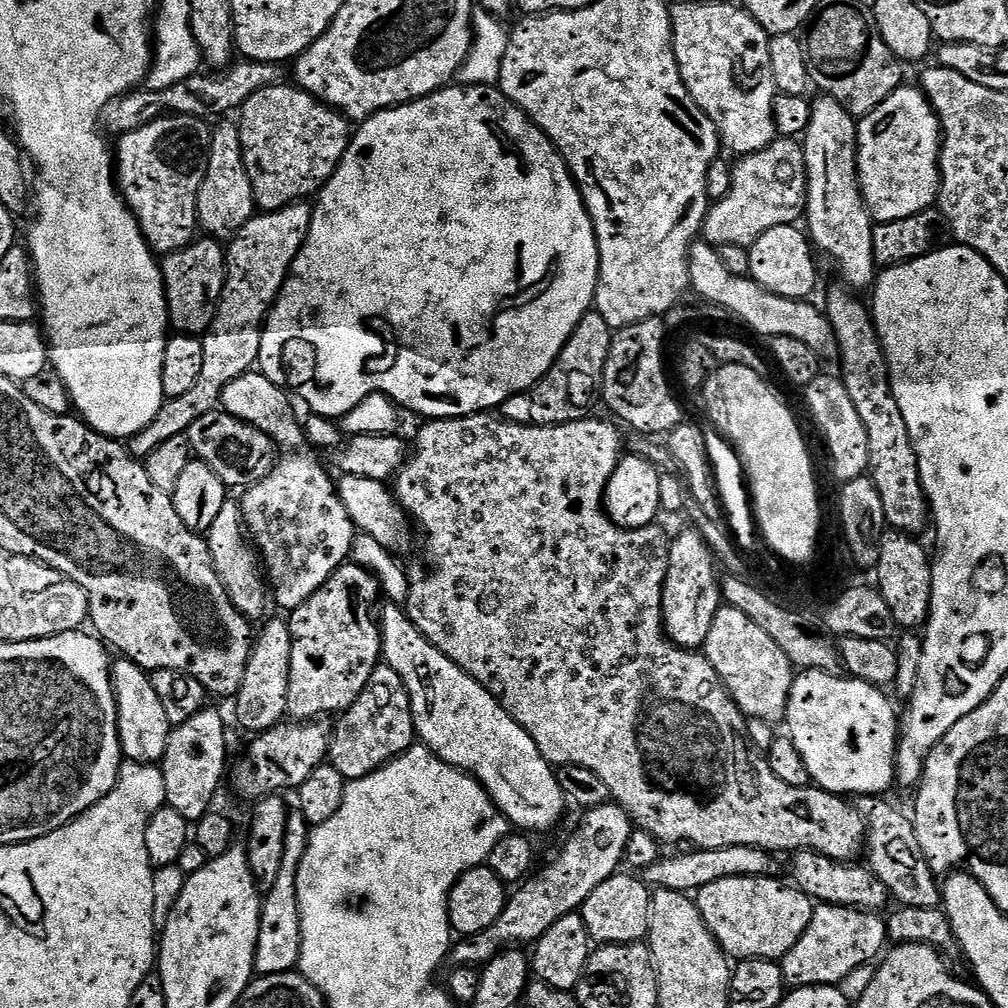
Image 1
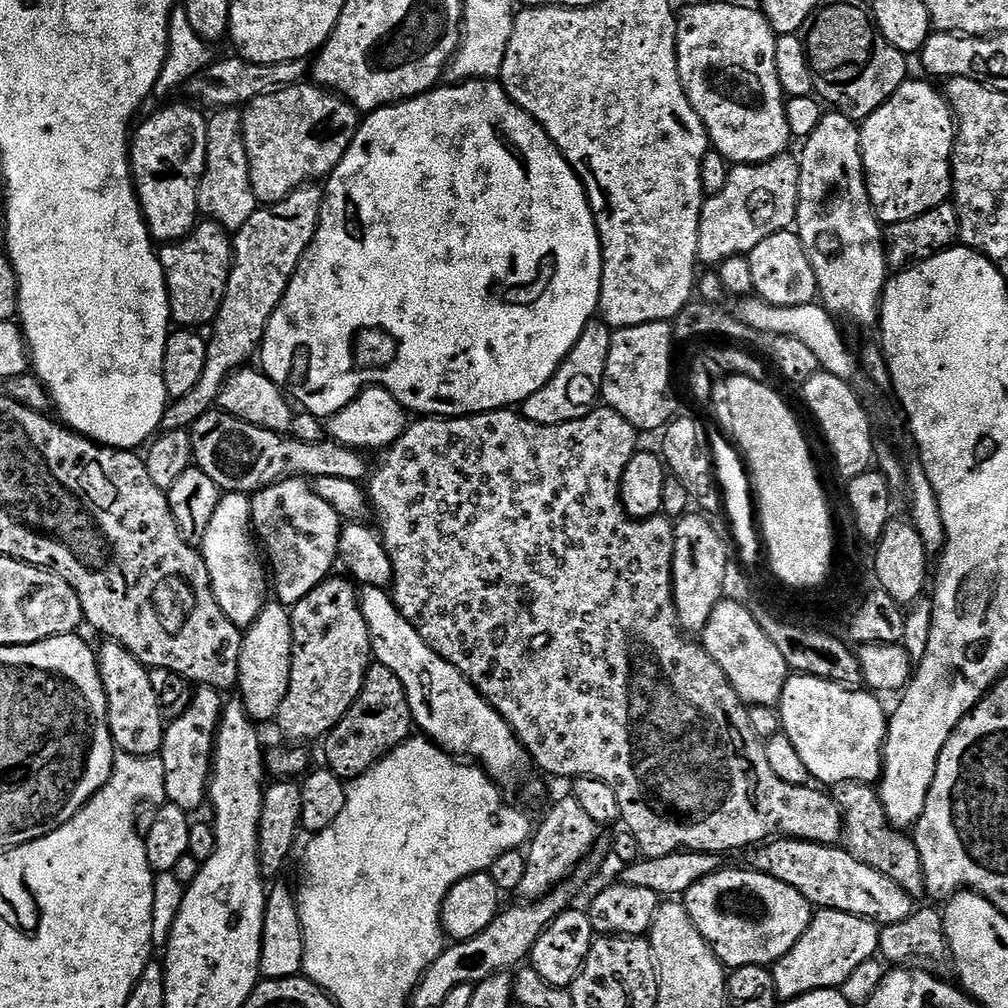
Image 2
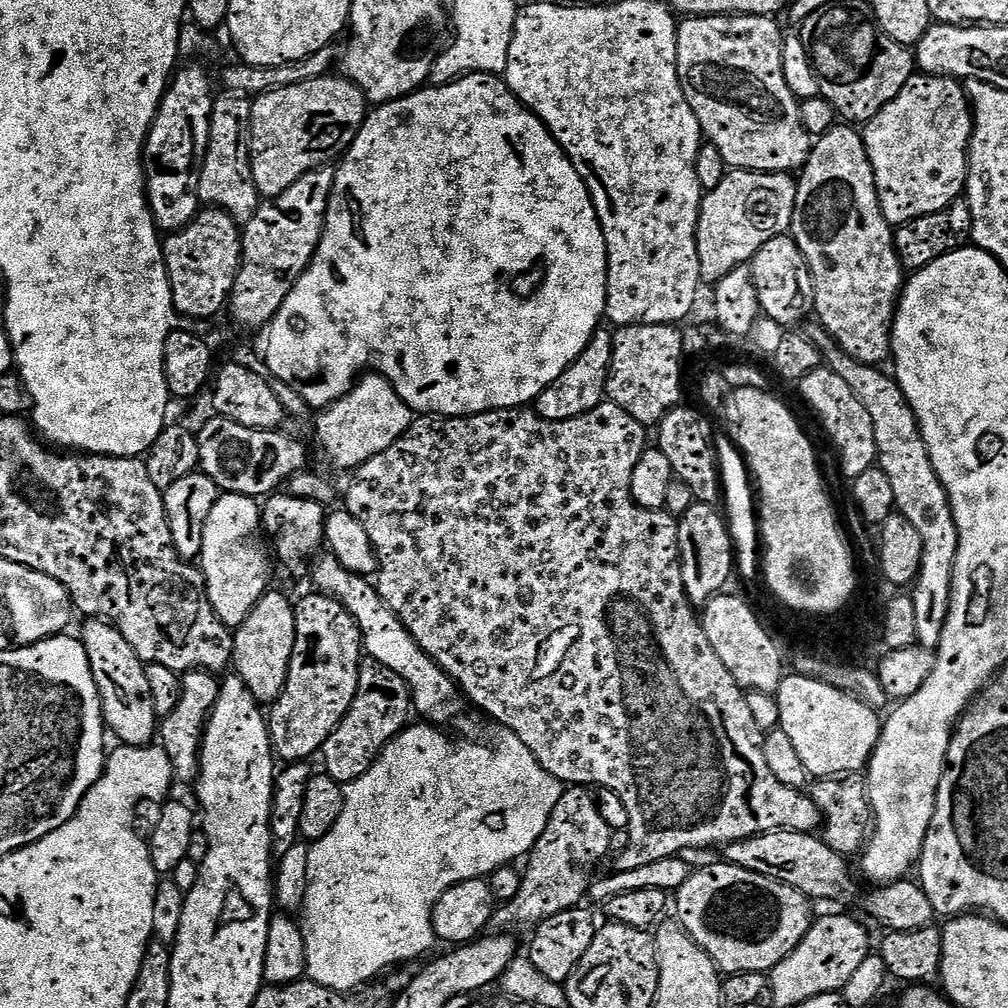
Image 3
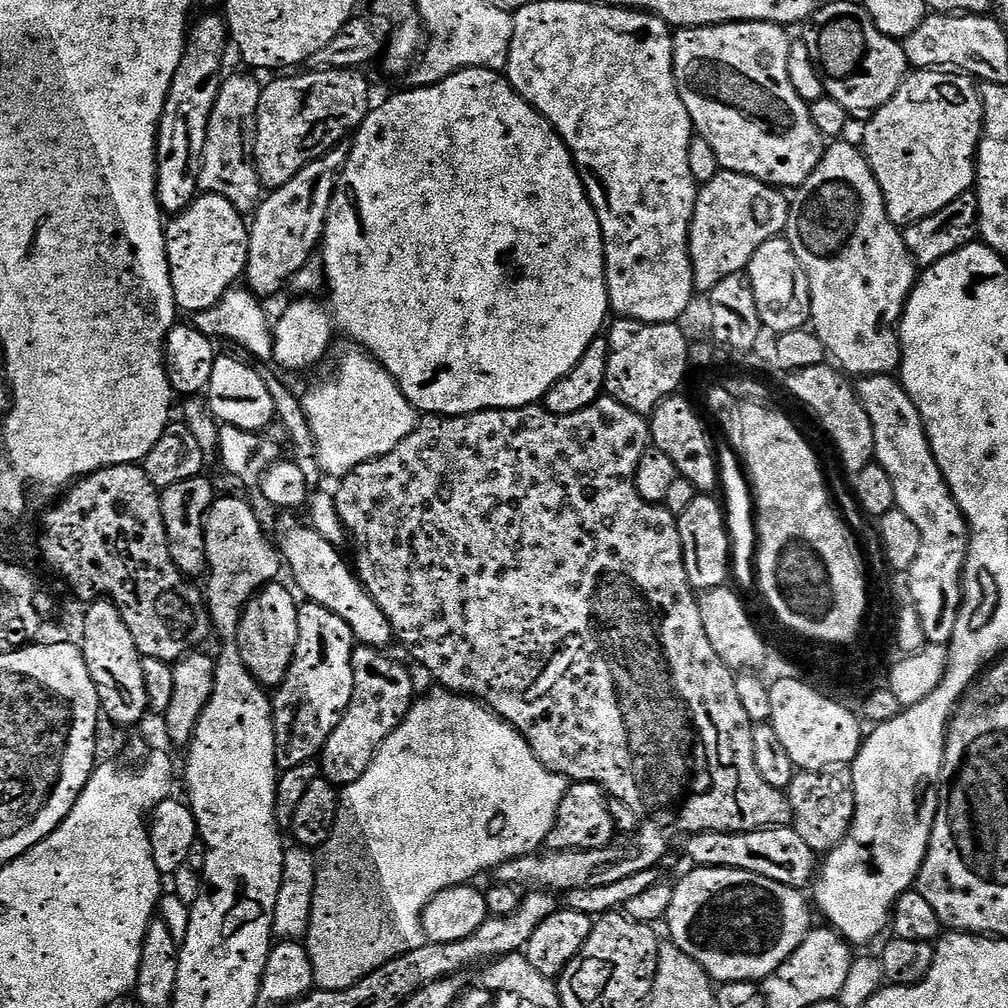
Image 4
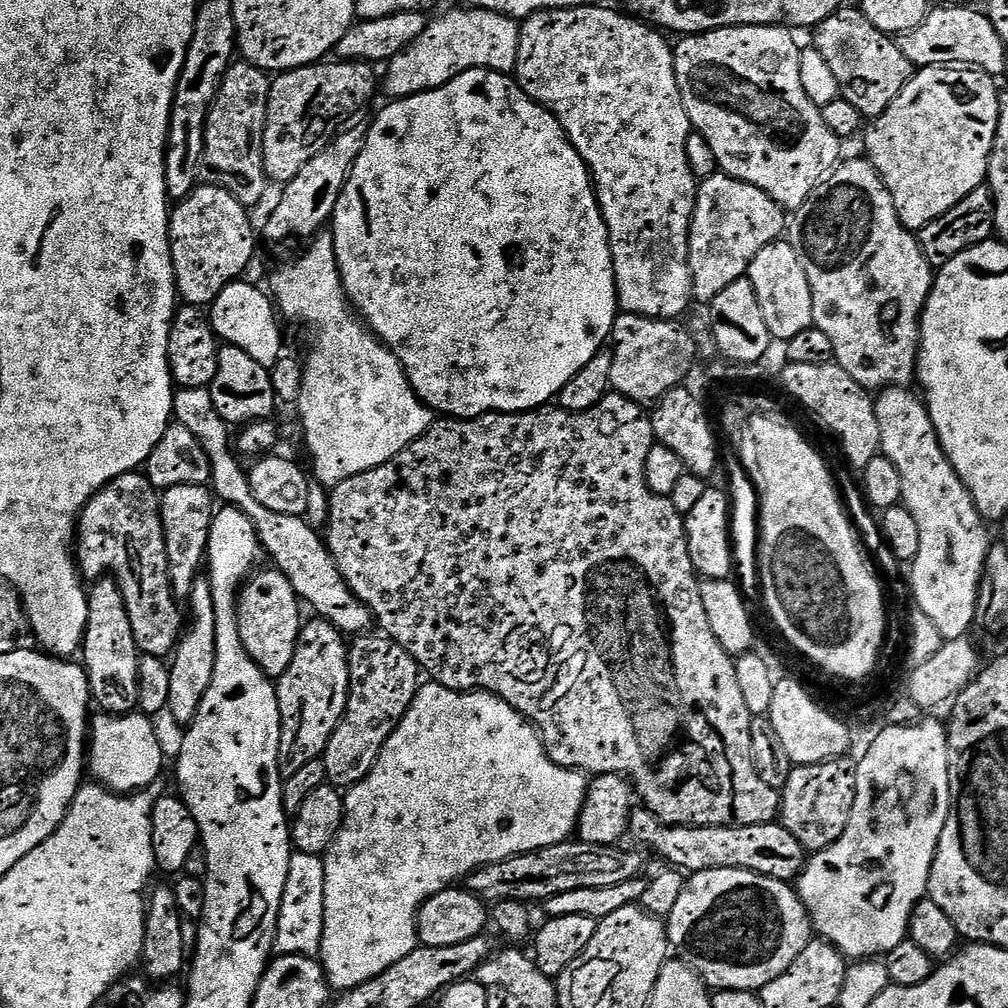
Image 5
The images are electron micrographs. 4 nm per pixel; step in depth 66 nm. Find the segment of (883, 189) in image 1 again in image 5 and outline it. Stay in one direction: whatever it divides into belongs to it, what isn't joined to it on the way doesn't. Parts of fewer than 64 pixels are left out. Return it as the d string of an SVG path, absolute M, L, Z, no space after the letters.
M924 66L915 74L909 76L906 86L894 98L892 104L884 113L875 117L871 121L872 129L868 133L865 131L864 144L868 147L866 153L867 159L870 161L873 168L875 168L880 181L884 183L884 189L892 195L892 201L896 207L897 214L900 215L900 220L912 230L921 230L933 220L941 215L947 204L952 206L959 205L960 201L970 195L975 188L981 187L988 178L988 156L992 153L992 138L996 134L996 113L998 111L998 91L992 85L993 77L987 72L980 71L979 68L971 66Z

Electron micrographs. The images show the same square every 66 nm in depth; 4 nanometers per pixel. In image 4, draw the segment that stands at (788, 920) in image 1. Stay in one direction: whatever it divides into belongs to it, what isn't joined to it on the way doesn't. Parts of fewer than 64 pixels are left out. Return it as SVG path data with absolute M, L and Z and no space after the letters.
M696 866L680 881L675 881L672 890L670 910L666 917L671 943L676 944L686 954L706 970L713 982L729 984L730 982L763 982L770 974L790 958L796 949L796 940L792 936L784 936L788 928L780 928L780 904L776 904L776 886L770 878L762 878L746 870L733 868L705 868Z

